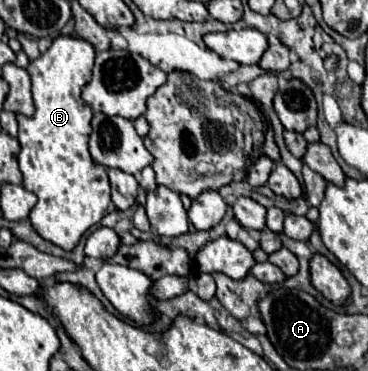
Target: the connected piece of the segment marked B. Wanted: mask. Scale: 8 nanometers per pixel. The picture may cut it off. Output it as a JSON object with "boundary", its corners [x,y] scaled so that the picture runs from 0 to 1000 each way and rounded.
{"boundary":[[[152,100],[141,121],[130,127],[125,143],[114,143],[103,159],[82,164],[76,175],[76,202],[87,213],[87,261],[92,261],[92,315],[65,315],[49,310],[49,380],[54,380],[54,461],[65,472],[60,499],[87,515],[103,531],[103,547],[82,569],[82,601],[98,617],[109,639],[125,650],[147,655],[152,666],[174,677],[196,677],[217,639],[272,601],[272,590],[293,574],[293,558],[304,547],[299,536],[299,488],[293,466],[283,450],[255,445],[245,412],[239,412],[239,369],[245,369],[245,321],[250,321],[250,294],[245,283],[223,267],[223,240],[239,229],[250,208],[250,181],[255,181],[255,127],[234,105],[196,105],[196,100]]]}

